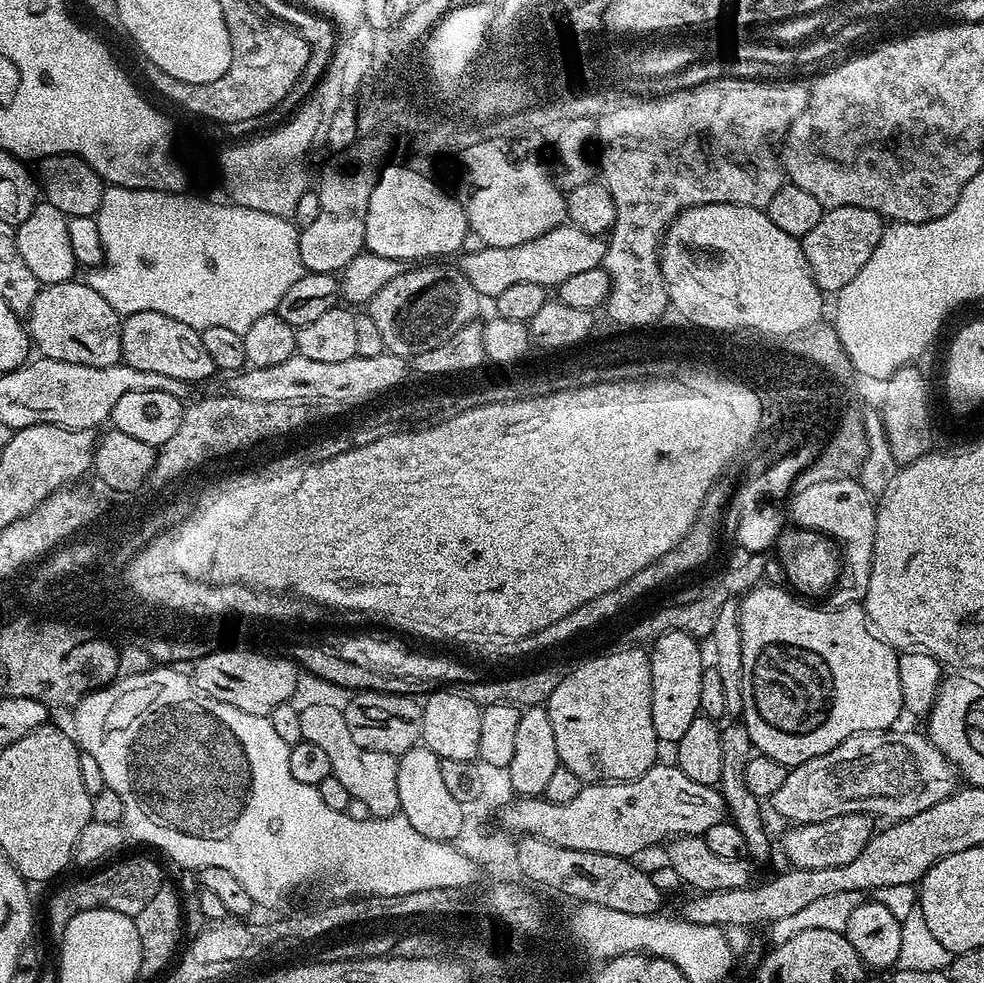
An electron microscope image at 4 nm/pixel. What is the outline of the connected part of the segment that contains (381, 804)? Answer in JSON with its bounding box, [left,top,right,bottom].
[300,704,400,818]

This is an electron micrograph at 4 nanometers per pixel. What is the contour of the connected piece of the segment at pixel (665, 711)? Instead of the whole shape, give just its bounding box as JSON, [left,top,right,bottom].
[650,632,706,742]

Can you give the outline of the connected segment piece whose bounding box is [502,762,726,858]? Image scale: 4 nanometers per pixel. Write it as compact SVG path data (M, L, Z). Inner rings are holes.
M657 762L637 780L589 783L570 802L555 804L543 798L513 799L507 805L503 818L508 832L512 834L541 836L546 842L554 842L554 846L566 846L566 850L590 850L598 854L636 858L639 852L644 852L655 844L663 845L669 838L703 836L706 830L710 830L710 826L725 823L726 809L719 787L686 778L686 774L682 774L675 763Z

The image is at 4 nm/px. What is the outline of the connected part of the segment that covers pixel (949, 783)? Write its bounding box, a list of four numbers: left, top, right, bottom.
[770,728,958,826]

